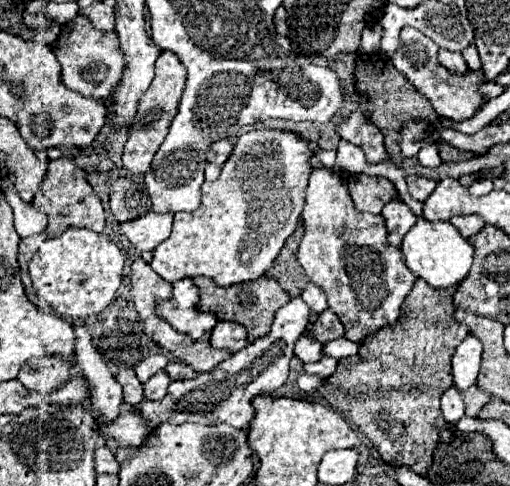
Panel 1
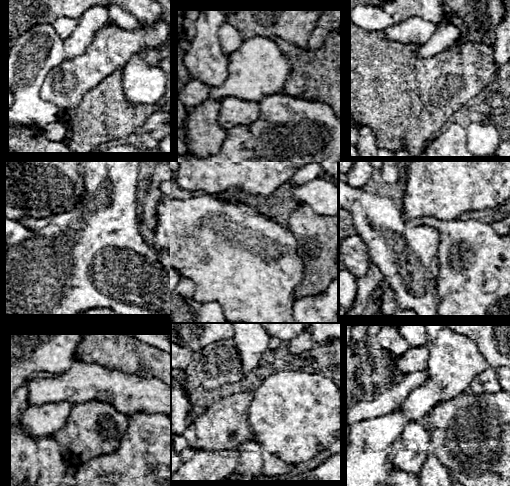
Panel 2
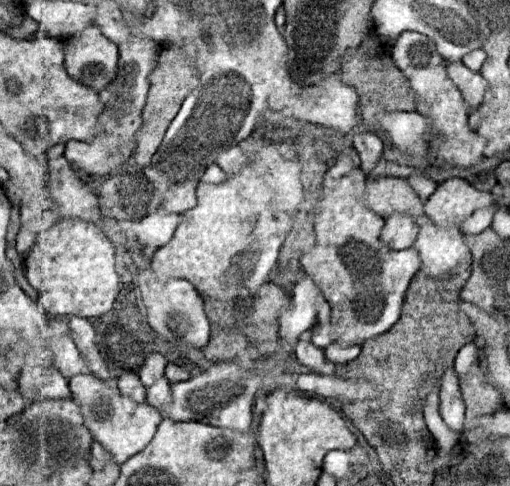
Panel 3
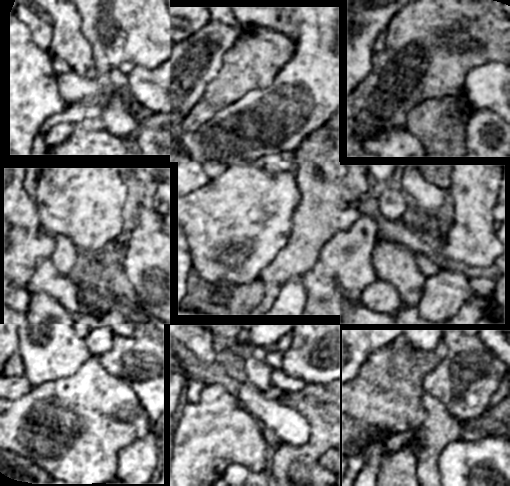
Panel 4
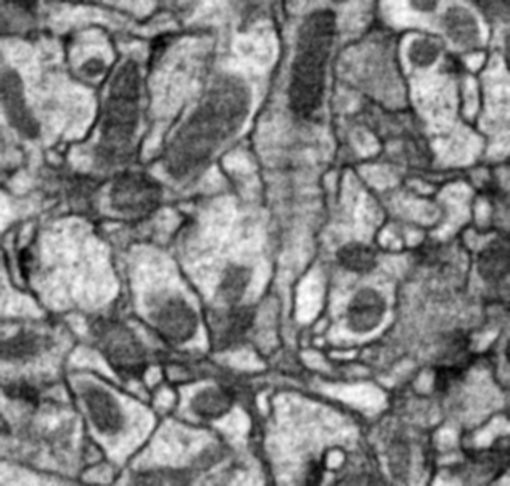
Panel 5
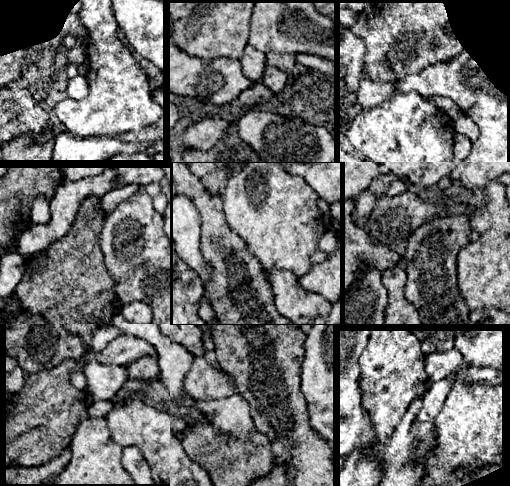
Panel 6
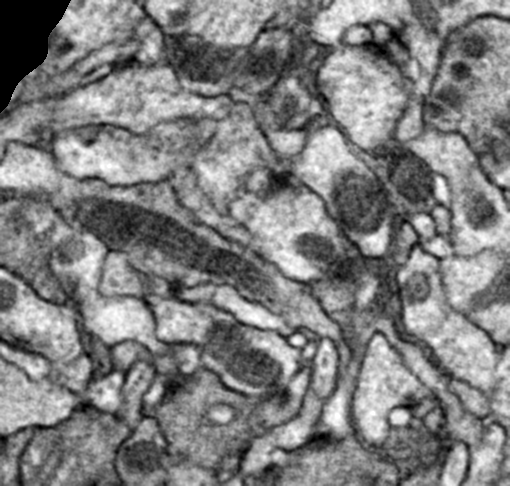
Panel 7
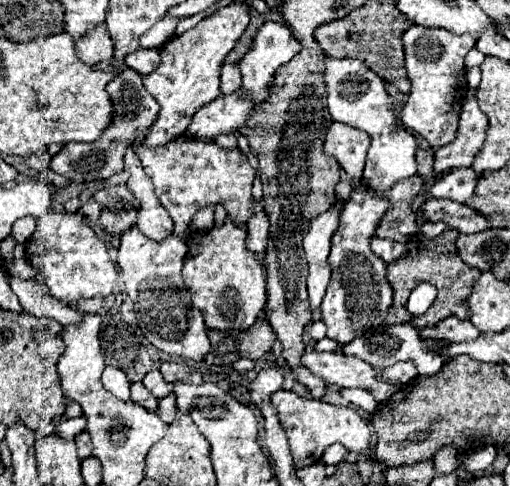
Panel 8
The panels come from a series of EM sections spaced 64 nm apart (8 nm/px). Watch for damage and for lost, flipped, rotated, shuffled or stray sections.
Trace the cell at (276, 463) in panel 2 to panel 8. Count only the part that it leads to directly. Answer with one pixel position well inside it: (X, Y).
(23, 230)

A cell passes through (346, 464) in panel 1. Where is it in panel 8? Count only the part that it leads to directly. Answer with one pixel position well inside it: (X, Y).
(332, 457)

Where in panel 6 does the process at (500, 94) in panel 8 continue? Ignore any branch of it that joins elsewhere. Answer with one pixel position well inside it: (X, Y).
(95, 473)

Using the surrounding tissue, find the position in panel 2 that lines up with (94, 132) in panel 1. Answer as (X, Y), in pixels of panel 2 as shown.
(165, 421)

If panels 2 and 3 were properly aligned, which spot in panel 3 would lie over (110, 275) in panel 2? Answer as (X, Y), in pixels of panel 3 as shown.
(223, 90)

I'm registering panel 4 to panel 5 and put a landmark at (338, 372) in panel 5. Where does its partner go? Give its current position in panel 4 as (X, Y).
(276, 396)

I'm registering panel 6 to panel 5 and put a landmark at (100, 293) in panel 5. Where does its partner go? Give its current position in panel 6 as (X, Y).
(364, 128)

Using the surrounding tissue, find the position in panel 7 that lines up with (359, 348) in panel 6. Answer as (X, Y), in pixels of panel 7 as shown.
(159, 127)

